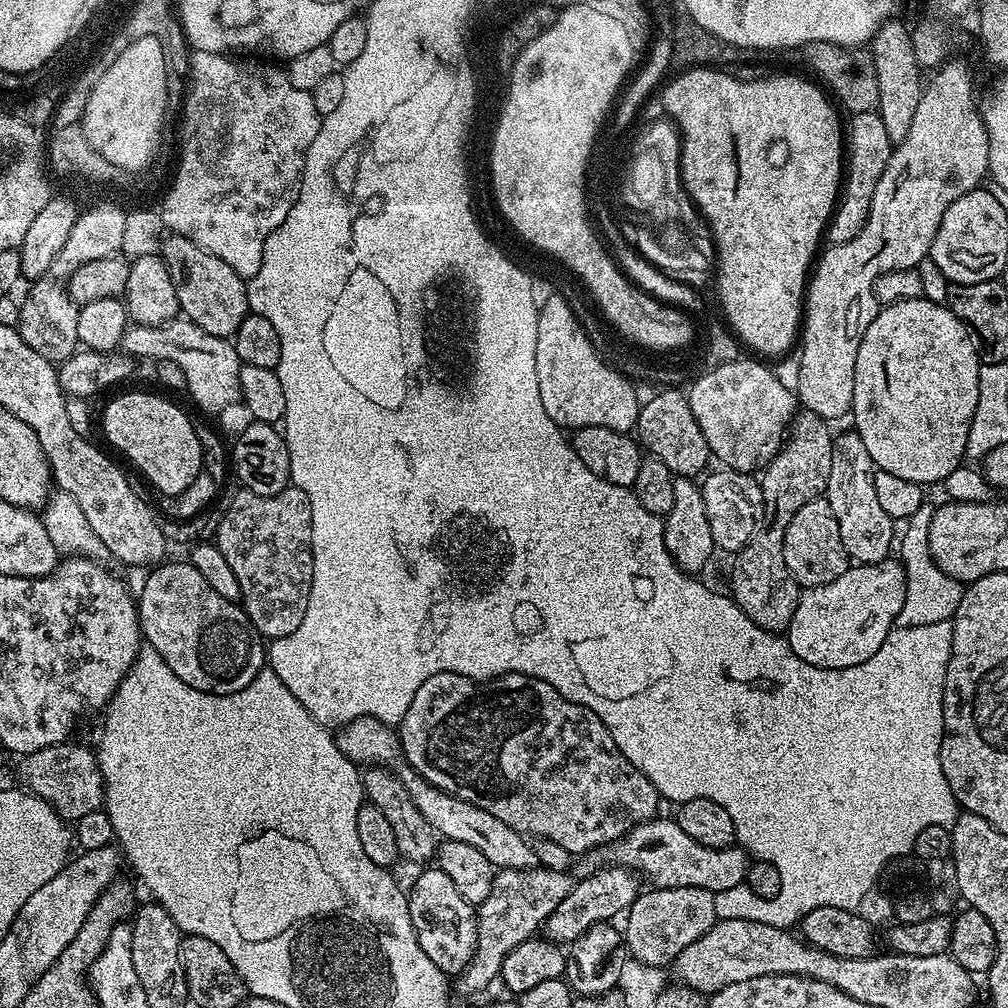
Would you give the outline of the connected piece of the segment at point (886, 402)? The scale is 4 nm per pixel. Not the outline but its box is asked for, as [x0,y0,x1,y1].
[850,298,982,486]

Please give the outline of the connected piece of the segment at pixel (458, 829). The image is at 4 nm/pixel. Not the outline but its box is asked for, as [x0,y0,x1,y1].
[334,716,537,870]

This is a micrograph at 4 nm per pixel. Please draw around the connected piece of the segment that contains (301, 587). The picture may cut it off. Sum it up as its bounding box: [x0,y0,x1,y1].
[214,486,312,641]

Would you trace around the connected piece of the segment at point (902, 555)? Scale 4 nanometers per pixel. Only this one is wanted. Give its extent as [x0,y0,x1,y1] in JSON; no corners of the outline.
[895,502,965,627]

